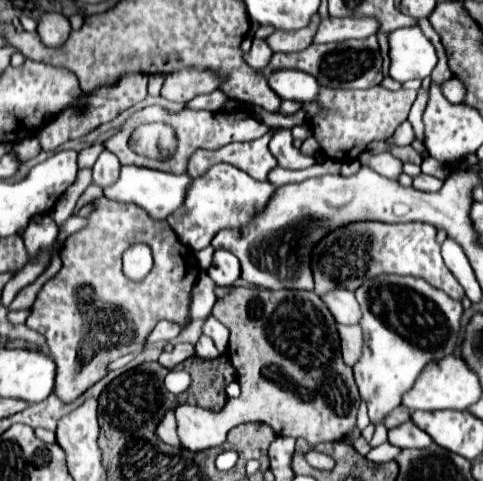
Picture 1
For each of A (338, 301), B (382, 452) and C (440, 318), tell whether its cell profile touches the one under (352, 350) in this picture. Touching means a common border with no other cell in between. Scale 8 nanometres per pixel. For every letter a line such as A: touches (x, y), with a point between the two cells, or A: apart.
A: touches (346, 324)
B: apart
C: touches (360, 345)

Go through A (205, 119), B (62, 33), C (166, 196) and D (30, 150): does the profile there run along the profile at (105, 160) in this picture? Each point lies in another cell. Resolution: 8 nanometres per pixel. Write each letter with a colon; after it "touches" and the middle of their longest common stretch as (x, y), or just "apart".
A: touches (114, 154)
B: apart
C: touches (116, 178)
D: apart

